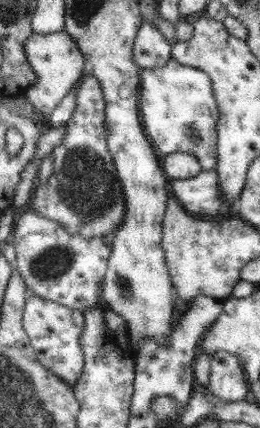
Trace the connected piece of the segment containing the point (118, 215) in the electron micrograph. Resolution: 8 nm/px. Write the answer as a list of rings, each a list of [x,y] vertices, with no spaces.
[[[87,72],[77,84],[75,111],[73,111],[73,117],[65,124],[68,128],[68,135],[65,135],[63,143],[59,147],[55,147],[52,152],[55,159],[53,175],[43,184],[35,186],[30,201],[32,210],[39,213],[41,217],[47,217],[47,219],[59,223],[70,234],[83,238],[103,237],[105,239],[107,235],[115,234],[127,213],[123,184],[119,180],[113,157],[107,146],[107,129],[104,127],[105,115],[103,88],[101,88],[99,80]]]

